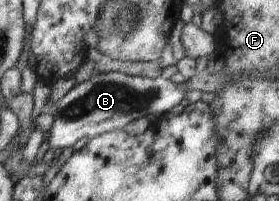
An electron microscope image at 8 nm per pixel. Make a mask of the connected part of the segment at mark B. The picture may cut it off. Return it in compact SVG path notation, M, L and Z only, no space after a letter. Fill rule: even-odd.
M205 70L201 74L187 79L184 84L176 84L170 79L157 77L136 77L111 71L99 73L85 82L74 85L52 108L53 124L50 131L44 133L44 141L48 142L49 148L55 151L57 148L70 148L82 140L92 139L101 134L123 129L129 122L154 115L167 114L182 102L184 94L188 90L200 90L200 92L216 92L226 86L230 76L222 74L218 70L215 74L208 74Z

